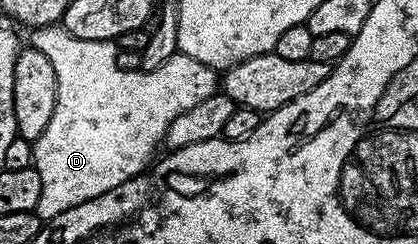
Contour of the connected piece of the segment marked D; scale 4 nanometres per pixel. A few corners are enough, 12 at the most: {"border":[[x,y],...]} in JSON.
{"border":[[36,26],[56,108],[32,144],[34,213],[143,173],[220,90],[181,52],[122,70],[113,41]]}

